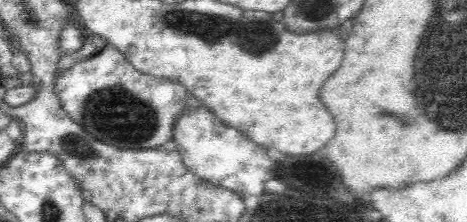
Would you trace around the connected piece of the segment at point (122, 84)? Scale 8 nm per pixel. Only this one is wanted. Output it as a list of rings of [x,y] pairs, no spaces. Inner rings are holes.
[[[106,44],[92,57],[60,71],[54,91],[68,118],[81,126],[85,134],[119,149],[155,149],[169,143],[173,139],[174,123],[181,115],[182,109],[187,107],[186,99],[189,96],[188,90],[178,82],[140,73],[112,44]]]

